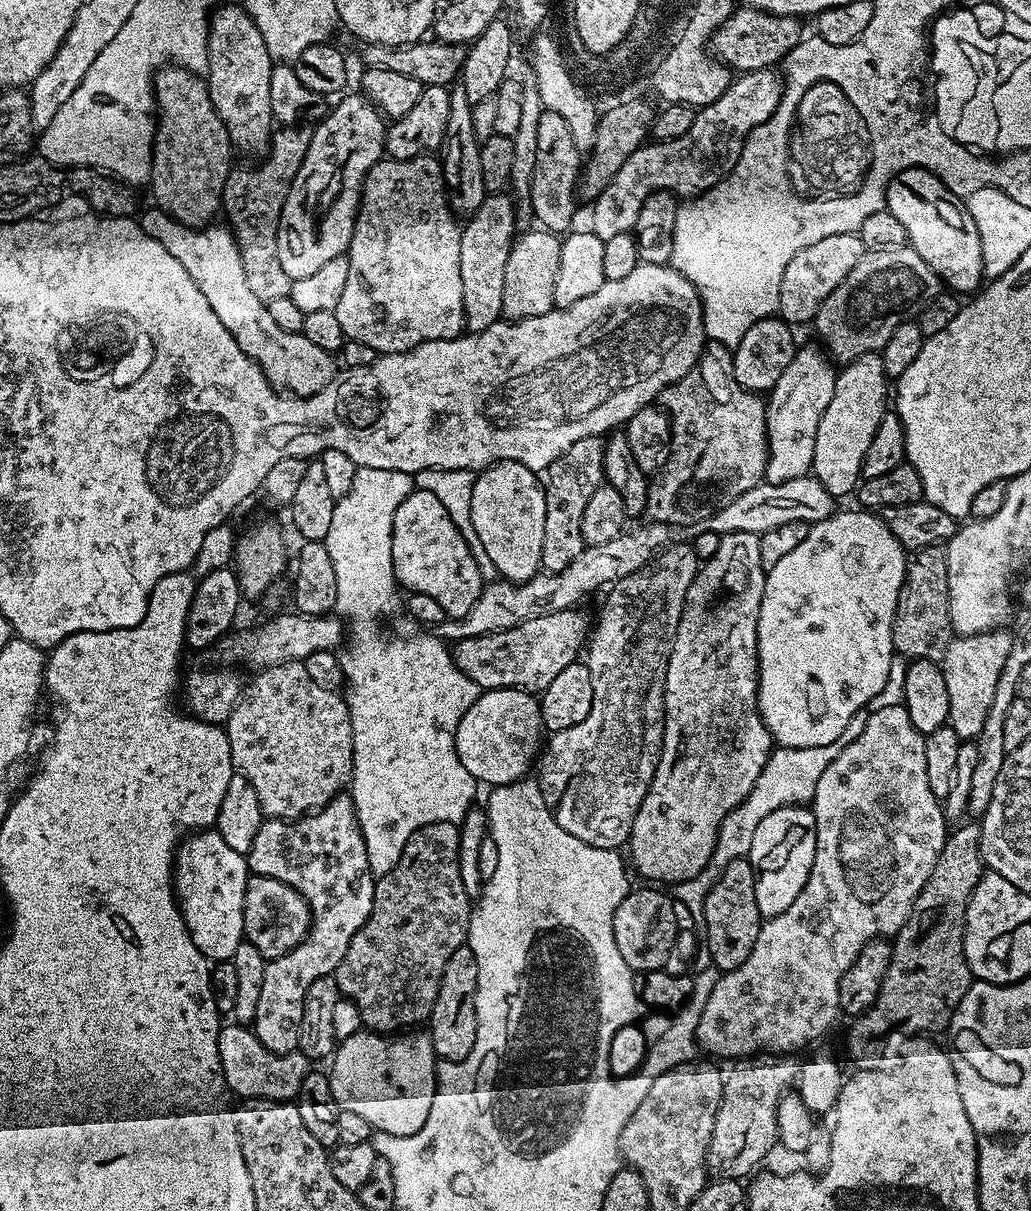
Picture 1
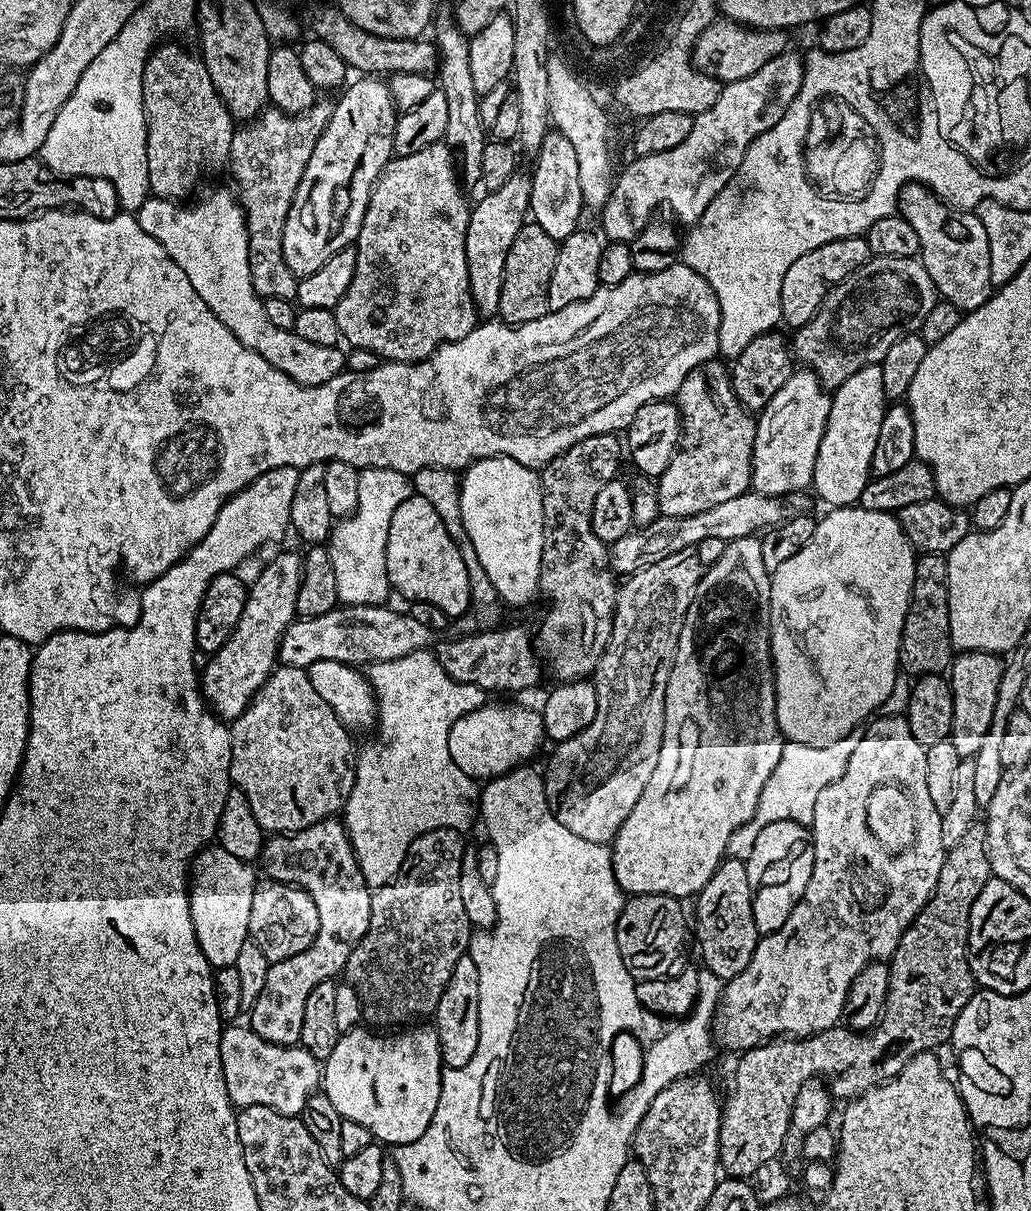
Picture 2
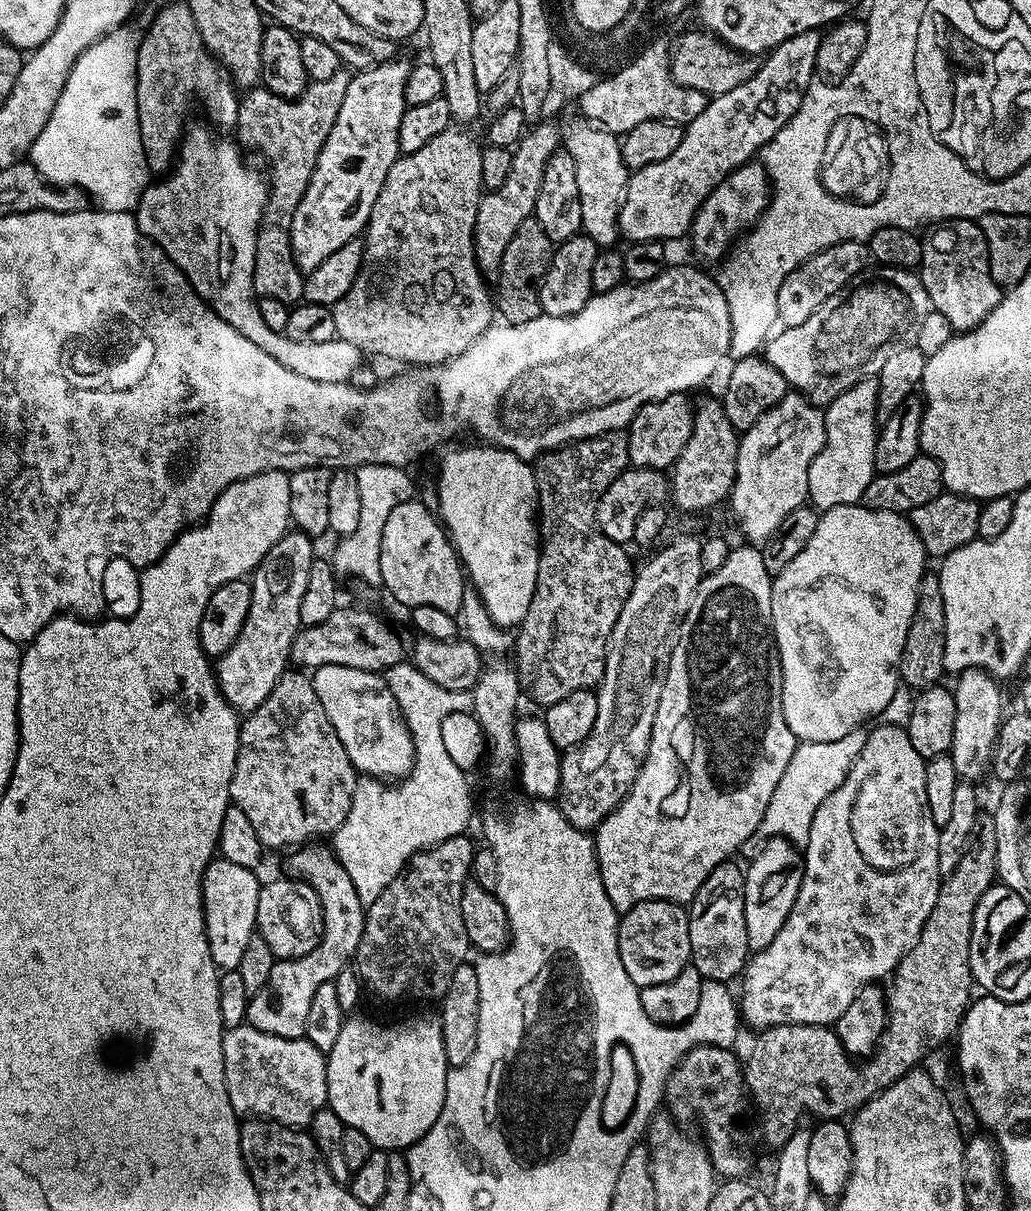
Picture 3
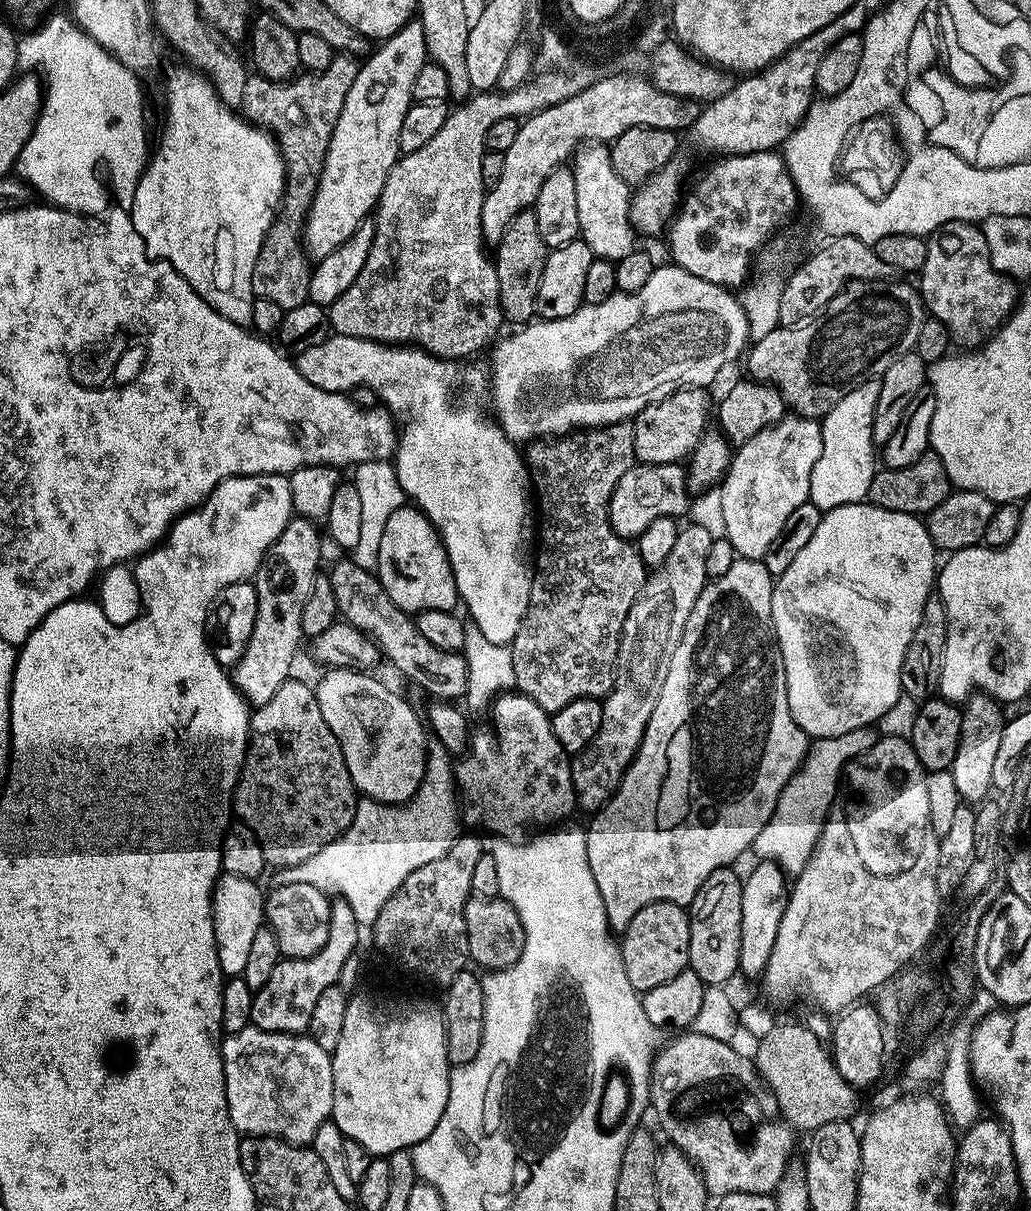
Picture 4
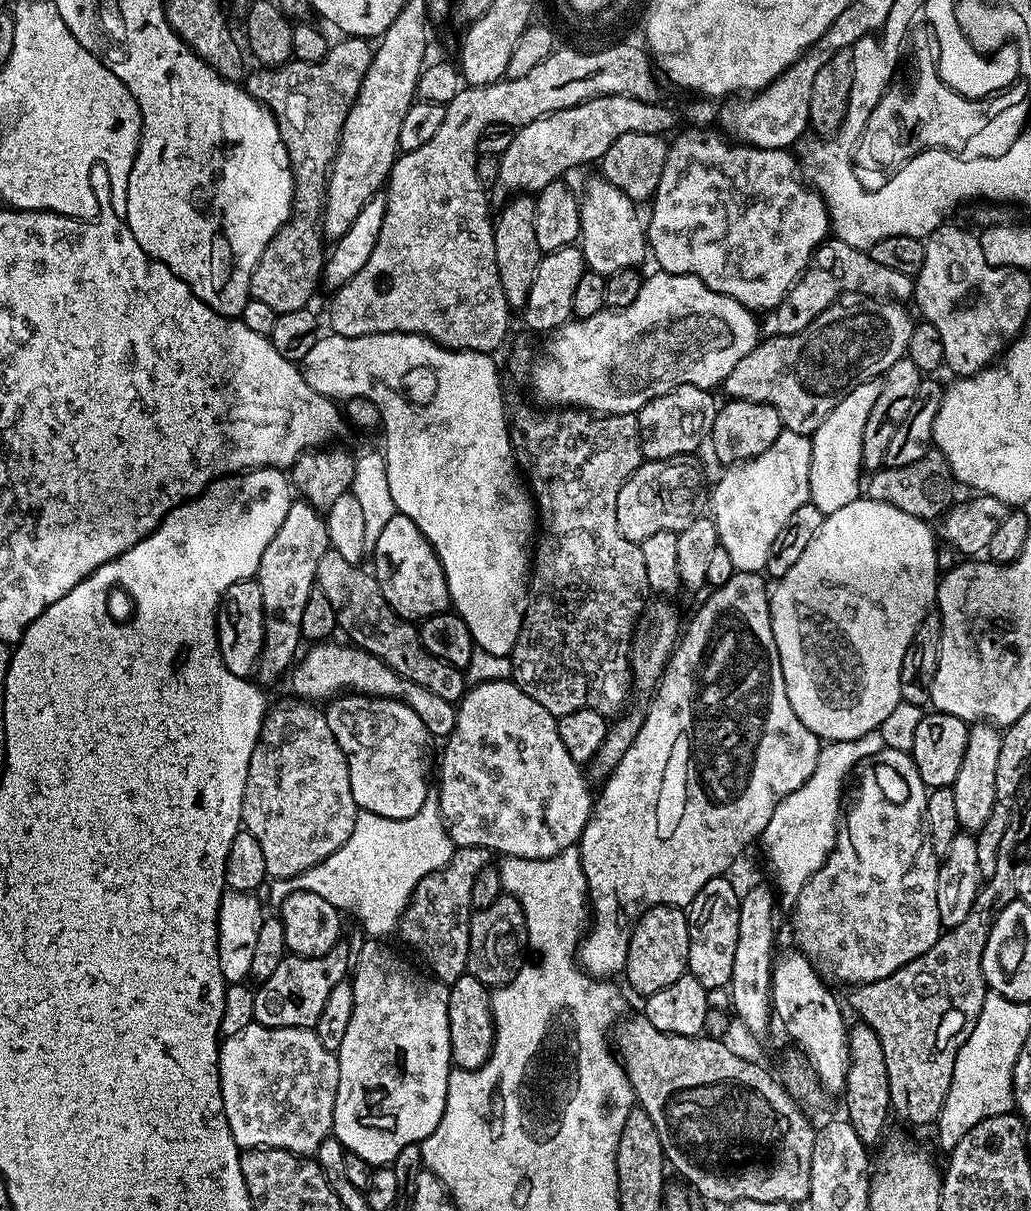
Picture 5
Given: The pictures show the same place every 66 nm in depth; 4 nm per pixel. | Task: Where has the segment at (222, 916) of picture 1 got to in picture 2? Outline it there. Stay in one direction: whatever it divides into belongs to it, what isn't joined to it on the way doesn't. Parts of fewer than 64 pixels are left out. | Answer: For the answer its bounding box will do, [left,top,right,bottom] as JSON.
[188,846,258,969]

